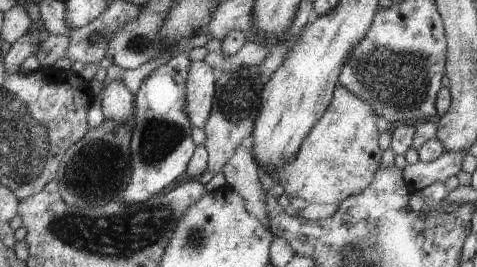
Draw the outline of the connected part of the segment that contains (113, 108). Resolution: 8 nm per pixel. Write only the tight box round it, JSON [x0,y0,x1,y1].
[102,80,135,124]

